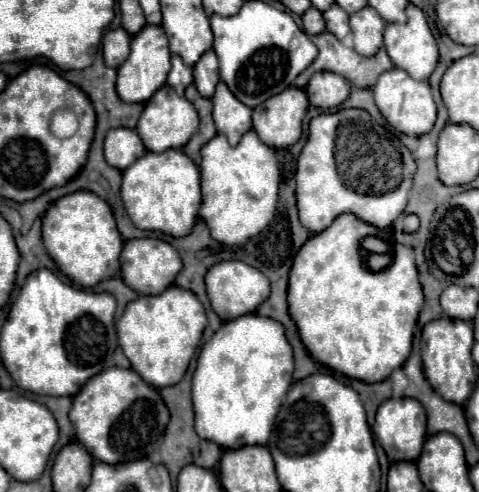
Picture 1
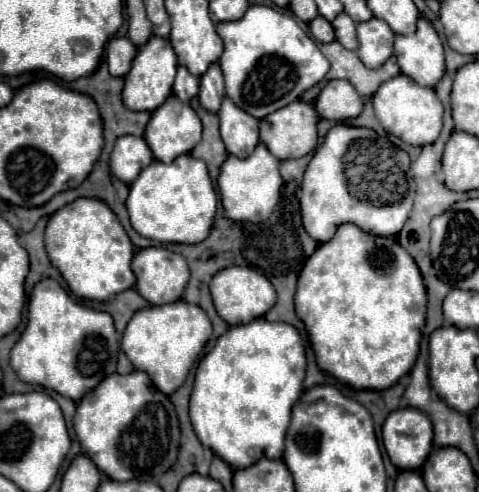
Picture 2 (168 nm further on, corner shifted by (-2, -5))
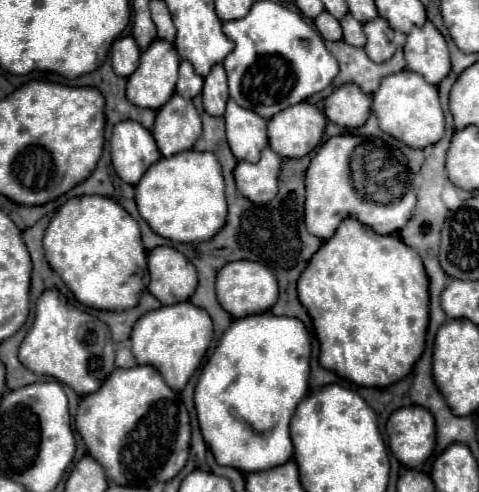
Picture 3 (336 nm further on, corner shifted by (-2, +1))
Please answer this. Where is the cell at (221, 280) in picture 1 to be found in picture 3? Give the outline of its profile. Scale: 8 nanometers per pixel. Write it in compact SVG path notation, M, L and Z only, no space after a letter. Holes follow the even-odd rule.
M236 260L226 264L218 272L216 294L218 294L220 306L232 318L242 318L242 316L258 314L258 312L268 312L278 300L278 282L276 282L276 276L266 266L258 262L250 262L250 260Z

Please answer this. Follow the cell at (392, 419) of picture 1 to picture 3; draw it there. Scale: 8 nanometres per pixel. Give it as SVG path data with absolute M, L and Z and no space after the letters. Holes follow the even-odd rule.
M426 408L396 410L386 422L386 432L392 454L408 468L420 468L434 452L434 416Z

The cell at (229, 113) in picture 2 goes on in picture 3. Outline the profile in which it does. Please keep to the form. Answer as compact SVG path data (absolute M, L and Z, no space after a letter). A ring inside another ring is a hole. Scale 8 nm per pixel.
M228 100L224 118L226 118L226 136L232 154L238 160L258 162L262 148L268 146L266 120L256 112L238 106L234 100Z

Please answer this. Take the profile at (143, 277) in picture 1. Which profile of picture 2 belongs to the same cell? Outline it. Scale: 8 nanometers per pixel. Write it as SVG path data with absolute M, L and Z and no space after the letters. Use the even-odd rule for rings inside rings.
M142 248L142 250L138 250L134 260L132 260L132 270L136 274L136 292L140 296L144 296L152 306L162 306L162 304L180 300L182 290L190 278L186 260L180 254L170 252L166 248Z

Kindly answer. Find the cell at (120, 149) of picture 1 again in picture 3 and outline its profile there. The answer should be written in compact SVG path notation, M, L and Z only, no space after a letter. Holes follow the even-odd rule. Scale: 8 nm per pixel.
M124 120L114 126L110 154L116 174L132 186L138 184L150 164L162 158L152 132L134 120Z

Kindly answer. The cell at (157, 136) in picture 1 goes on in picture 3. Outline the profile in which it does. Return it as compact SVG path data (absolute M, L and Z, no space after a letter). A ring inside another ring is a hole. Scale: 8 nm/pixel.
M174 94L158 110L152 134L162 156L166 158L190 150L198 140L198 136L202 134L202 122L194 104Z

